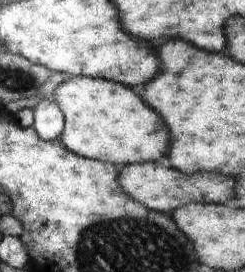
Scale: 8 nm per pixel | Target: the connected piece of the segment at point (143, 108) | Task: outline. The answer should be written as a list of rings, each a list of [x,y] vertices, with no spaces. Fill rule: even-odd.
[[[75,76],[57,87],[51,97],[64,117],[59,139],[77,155],[124,167],[143,162],[164,162],[171,150],[172,133],[164,116],[155,111],[136,89],[111,80]]]

